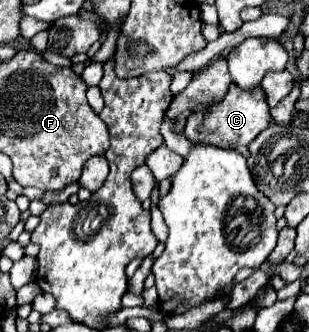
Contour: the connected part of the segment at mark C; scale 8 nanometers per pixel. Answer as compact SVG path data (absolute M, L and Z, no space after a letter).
M230 85L226 97L222 103L214 105L206 113L192 113L186 121L184 135L192 143L206 143L206 145L216 145L216 147L238 147L242 155L248 155L248 143L256 139L258 133L262 133L270 123L270 109L266 105L266 97L262 89L256 91L244 91L238 89L236 85Z

